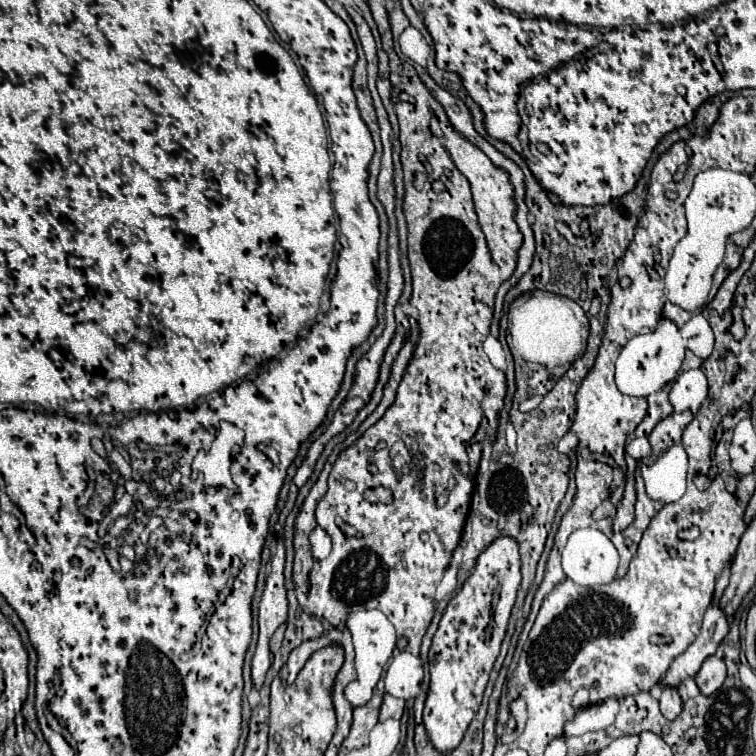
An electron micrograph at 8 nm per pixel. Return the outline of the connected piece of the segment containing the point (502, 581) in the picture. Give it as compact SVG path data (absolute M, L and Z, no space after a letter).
M499 536L477 558L475 572L453 596L441 616L439 628L429 648L431 686L423 710L423 726L431 744L441 754L449 754L461 744L465 730L475 718L483 700L483 690L499 656L499 646L503 642L509 614L521 582L519 568L519 546L509 536Z

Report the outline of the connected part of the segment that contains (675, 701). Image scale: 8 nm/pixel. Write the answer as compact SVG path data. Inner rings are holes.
M665 686L663 694L659 698L659 704L661 704L663 716L669 718L669 720L675 720L679 716L679 712L681 712L681 696L679 696L677 688Z

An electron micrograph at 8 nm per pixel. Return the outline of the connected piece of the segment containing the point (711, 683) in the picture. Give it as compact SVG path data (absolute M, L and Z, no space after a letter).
M709 656L703 664L701 664L701 670L695 674L695 680L697 680L697 686L703 694L711 694L715 690L721 688L723 680L725 680L725 662L723 658L719 656Z

